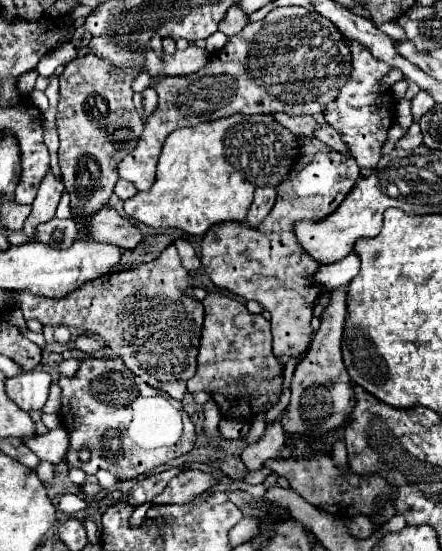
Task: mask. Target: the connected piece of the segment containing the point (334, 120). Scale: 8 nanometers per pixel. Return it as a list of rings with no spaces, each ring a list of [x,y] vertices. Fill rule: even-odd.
[[[345,39],[347,47],[351,49],[351,77],[341,87],[341,91],[335,97],[335,103],[329,103],[325,107],[323,117],[325,121],[341,135],[343,143],[359,163],[359,167],[371,167],[375,169],[381,159],[381,147],[389,139],[389,127],[393,125],[397,113],[395,113],[395,97],[391,89],[381,87],[383,77],[393,69],[387,63],[375,59],[367,47],[363,47],[357,41]]]

